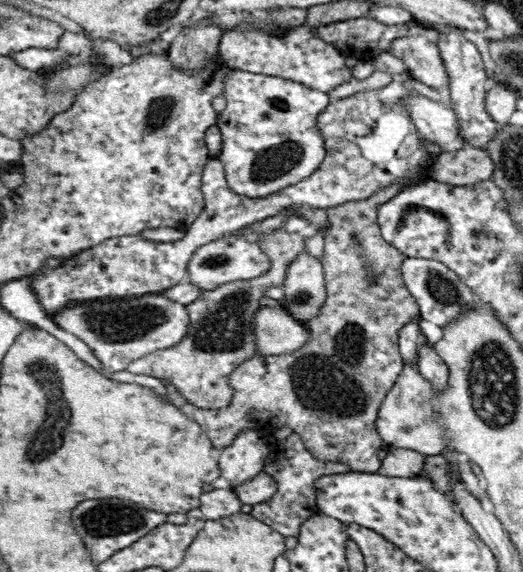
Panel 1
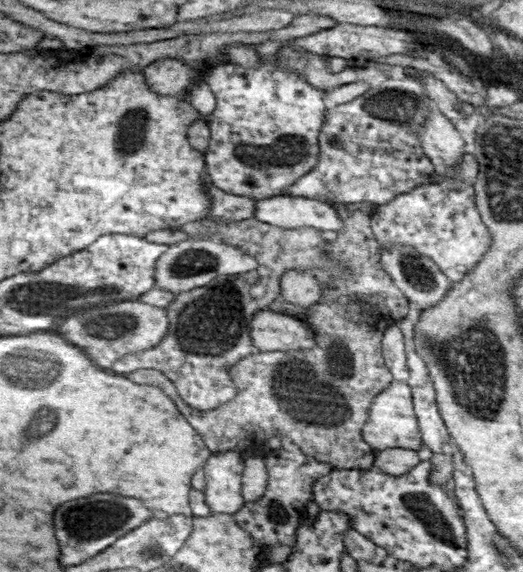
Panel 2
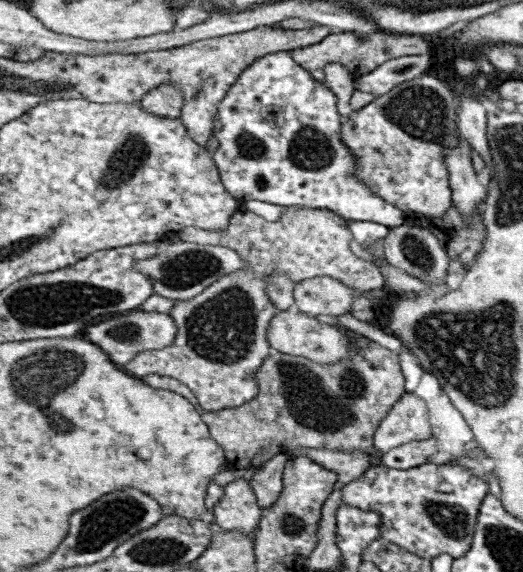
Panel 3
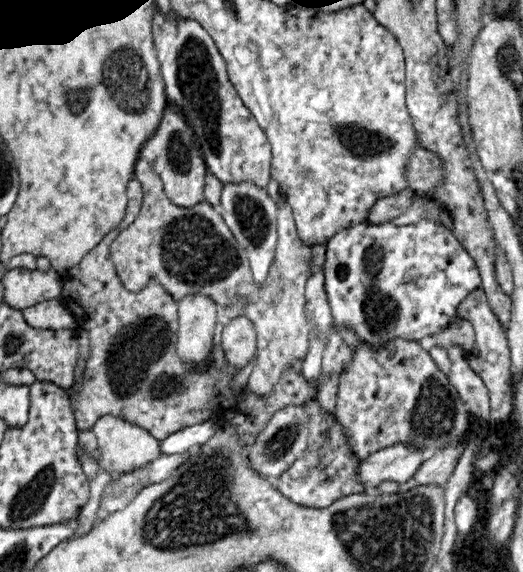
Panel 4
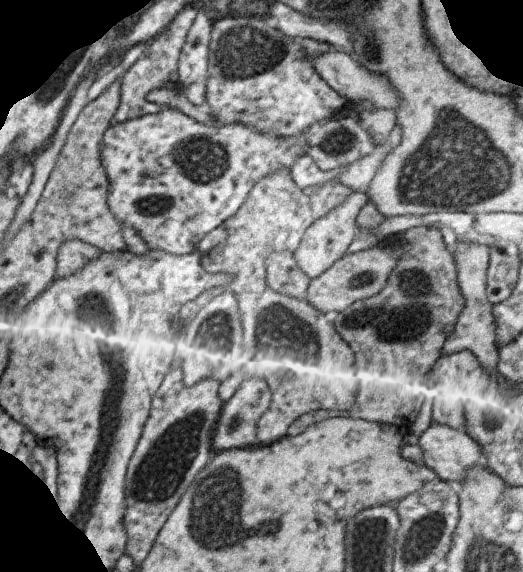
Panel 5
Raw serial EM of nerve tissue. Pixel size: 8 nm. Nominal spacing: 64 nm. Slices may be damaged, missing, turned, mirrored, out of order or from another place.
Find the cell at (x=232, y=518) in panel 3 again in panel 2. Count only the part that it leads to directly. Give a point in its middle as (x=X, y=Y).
(x=225, y=473)

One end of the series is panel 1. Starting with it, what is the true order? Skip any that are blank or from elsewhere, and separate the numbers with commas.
1, 2, 4, 3, 5

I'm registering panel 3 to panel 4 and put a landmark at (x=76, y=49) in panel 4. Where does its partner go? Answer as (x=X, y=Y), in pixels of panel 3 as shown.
(x=8, y=420)

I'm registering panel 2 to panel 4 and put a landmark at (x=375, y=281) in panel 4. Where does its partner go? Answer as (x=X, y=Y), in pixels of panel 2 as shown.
(x=263, y=149)

